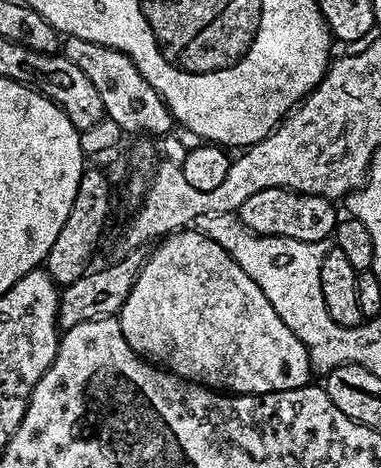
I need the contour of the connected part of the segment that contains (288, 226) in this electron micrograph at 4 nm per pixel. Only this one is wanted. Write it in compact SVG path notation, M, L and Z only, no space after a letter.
M266 187L266 191L257 191L250 195L238 211L238 216L245 229L258 237L285 237L299 241L323 243L336 232L337 206L322 195L295 193L292 189Z

